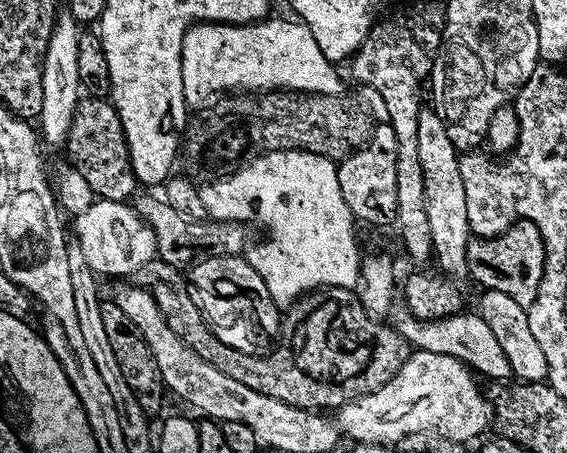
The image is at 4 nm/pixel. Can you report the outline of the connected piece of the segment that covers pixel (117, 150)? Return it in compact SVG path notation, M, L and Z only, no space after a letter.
M81 98L73 117L66 142L67 162L86 177L93 196L119 203L131 200L137 194L136 174L130 161L128 142L122 129L116 107L107 98Z

